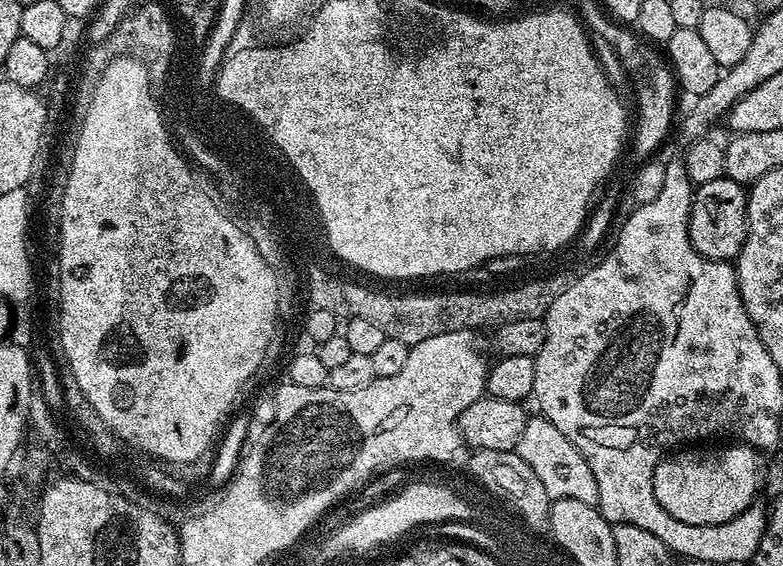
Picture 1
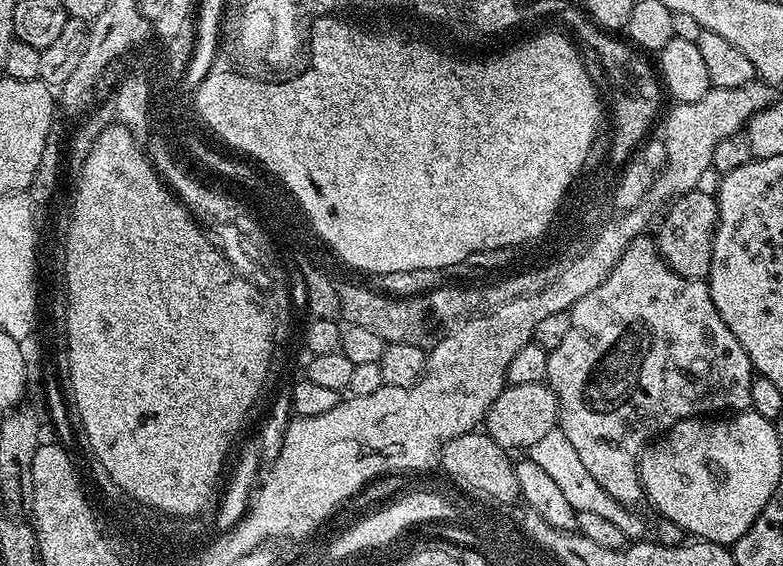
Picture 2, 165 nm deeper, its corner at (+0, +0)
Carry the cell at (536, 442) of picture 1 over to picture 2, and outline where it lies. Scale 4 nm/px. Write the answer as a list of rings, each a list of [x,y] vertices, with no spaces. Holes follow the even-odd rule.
[[[557,430],[544,435],[539,442],[534,442],[534,446],[530,450],[530,458],[561,488],[562,495],[569,500],[570,506],[574,506],[577,512],[599,514],[600,517],[614,522],[614,526],[621,528],[625,534],[631,533],[632,535],[633,532],[636,535],[633,537],[643,537],[640,536],[644,532],[643,518],[635,516],[632,513],[635,511],[631,507],[622,505],[614,498],[610,498],[610,494],[606,494],[606,490],[602,490],[602,486],[598,486],[598,482],[594,482],[593,476],[586,471],[586,466],[582,466],[582,458],[578,458],[574,446],[570,446],[566,434],[562,434]]]

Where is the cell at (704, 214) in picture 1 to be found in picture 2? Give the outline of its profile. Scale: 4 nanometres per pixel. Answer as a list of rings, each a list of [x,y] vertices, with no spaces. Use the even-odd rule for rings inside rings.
[[[697,190],[677,196],[675,200],[667,205],[666,211],[668,213],[665,214],[664,221],[660,224],[660,229],[654,232],[656,248],[659,250],[660,256],[668,262],[669,268],[673,268],[677,274],[687,280],[704,280],[710,270],[714,234],[716,233],[716,223],[718,222],[720,211],[716,206],[715,195],[711,191],[704,191]]]

